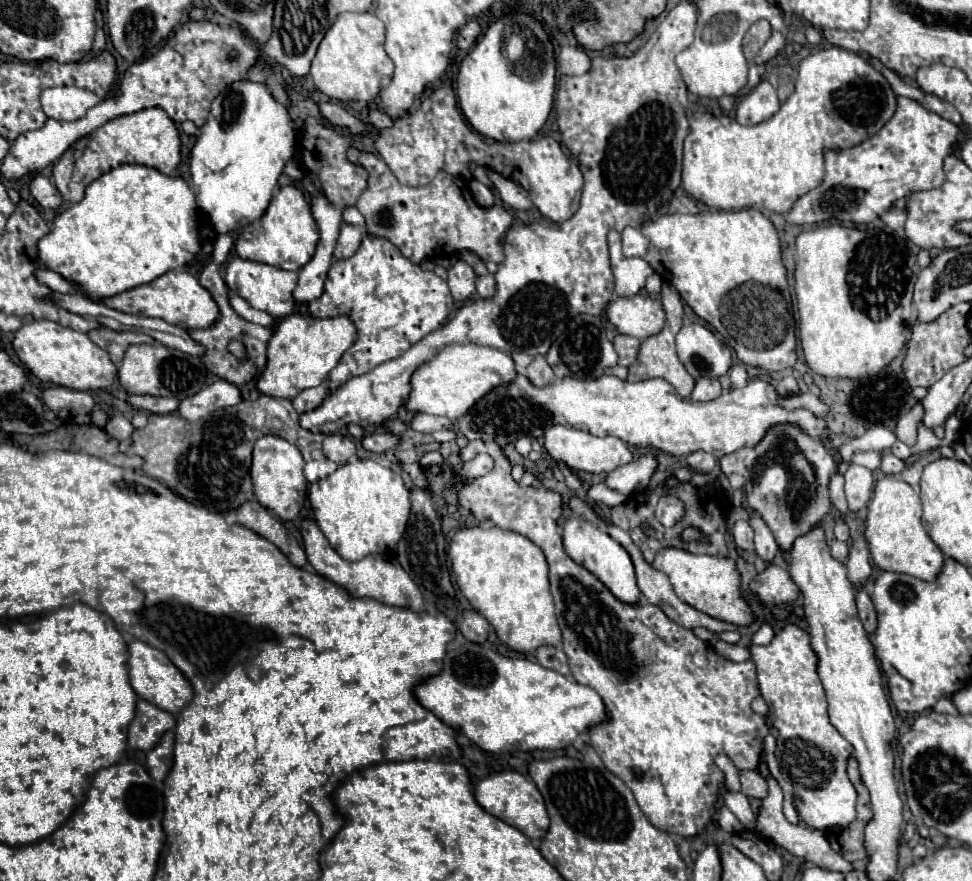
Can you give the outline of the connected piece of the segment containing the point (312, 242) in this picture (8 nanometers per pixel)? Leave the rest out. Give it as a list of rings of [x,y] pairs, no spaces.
[[[281,186],[279,192],[273,196],[263,218],[243,228],[235,244],[235,250],[245,260],[255,260],[297,272],[311,260],[317,242],[319,242],[319,228],[315,218],[311,216],[311,206],[305,194],[295,186]]]

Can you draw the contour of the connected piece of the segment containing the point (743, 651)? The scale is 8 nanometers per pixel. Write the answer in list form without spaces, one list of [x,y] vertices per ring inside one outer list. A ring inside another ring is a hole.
[[[717,640],[715,650],[717,650],[723,658],[729,658],[729,660],[733,660],[733,662],[745,662],[745,660],[751,656],[751,652],[749,652],[747,646],[723,646],[723,640]]]

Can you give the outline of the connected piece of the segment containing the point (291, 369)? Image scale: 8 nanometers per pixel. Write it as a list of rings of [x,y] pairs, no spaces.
[[[291,314],[277,324],[267,344],[267,366],[257,378],[257,388],[267,396],[295,398],[301,390],[319,386],[355,340],[357,328],[347,316],[311,318],[303,314]]]

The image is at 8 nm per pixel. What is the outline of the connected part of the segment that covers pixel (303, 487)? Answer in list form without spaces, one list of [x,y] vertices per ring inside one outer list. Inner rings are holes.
[[[263,436],[255,442],[251,466],[251,482],[255,488],[255,496],[279,520],[295,520],[307,498],[307,480],[303,476],[303,466],[305,460],[301,452],[287,440],[277,436]]]

